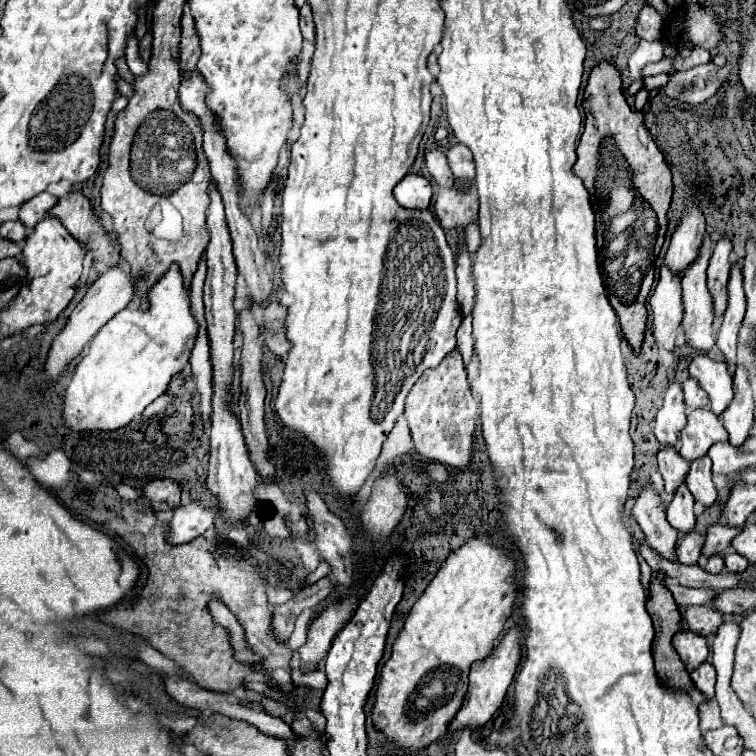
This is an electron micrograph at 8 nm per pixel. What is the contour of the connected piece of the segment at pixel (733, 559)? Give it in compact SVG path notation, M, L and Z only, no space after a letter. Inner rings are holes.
M728 552L724 556L724 566L728 572L744 572L748 566L748 560L744 556L740 556L738 552Z

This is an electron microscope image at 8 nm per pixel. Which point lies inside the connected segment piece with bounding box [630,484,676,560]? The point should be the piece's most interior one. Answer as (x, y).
(648, 510)

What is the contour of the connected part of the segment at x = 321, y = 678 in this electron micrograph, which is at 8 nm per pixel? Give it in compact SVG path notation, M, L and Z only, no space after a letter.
M292 668L292 682L296 686L308 686L308 688L314 688L314 690L324 690L328 686L328 680L326 680L326 674L324 672L304 672L300 668Z

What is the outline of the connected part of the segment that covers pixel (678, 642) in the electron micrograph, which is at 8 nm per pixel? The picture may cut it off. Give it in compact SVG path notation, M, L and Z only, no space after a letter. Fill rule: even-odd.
M688 630L676 632L672 638L672 646L682 656L682 662L686 664L688 670L694 670L694 668L698 668L698 664L706 662L708 652L710 652L706 638L700 634L688 632Z

